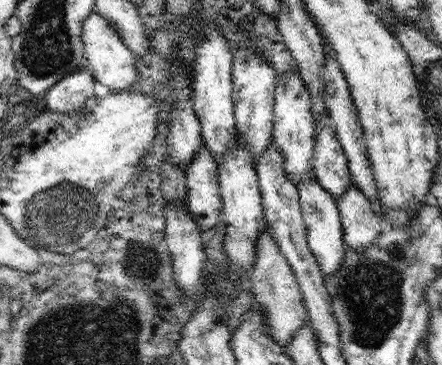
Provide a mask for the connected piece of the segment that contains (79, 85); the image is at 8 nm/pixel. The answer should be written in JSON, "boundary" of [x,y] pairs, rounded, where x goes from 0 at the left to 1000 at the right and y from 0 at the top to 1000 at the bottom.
{"boundary":[[[195,178],[152,205],[102,255],[102,279],[115,307],[165,312],[213,263],[210,238],[217,222],[201,181]]]}

